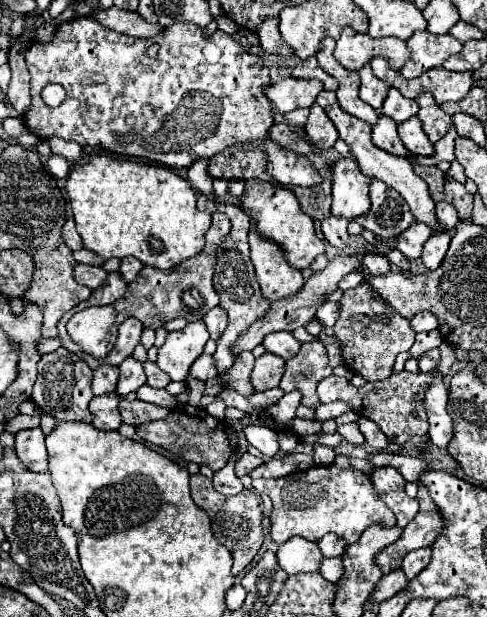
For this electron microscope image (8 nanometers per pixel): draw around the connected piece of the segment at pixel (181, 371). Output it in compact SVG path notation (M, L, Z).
M203 321L189 323L185 329L169 333L167 341L159 347L157 367L173 381L185 381L189 367L203 353L207 339L209 331Z

